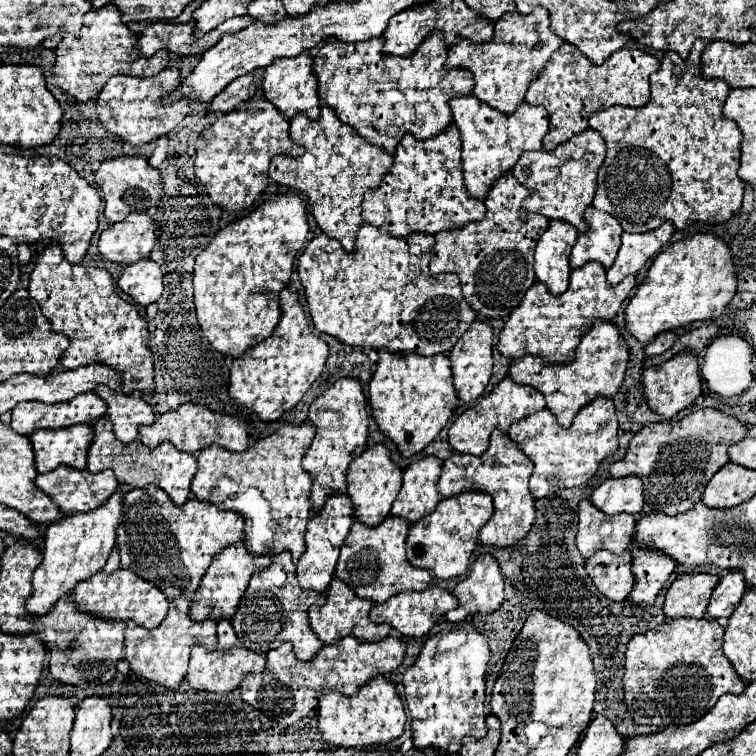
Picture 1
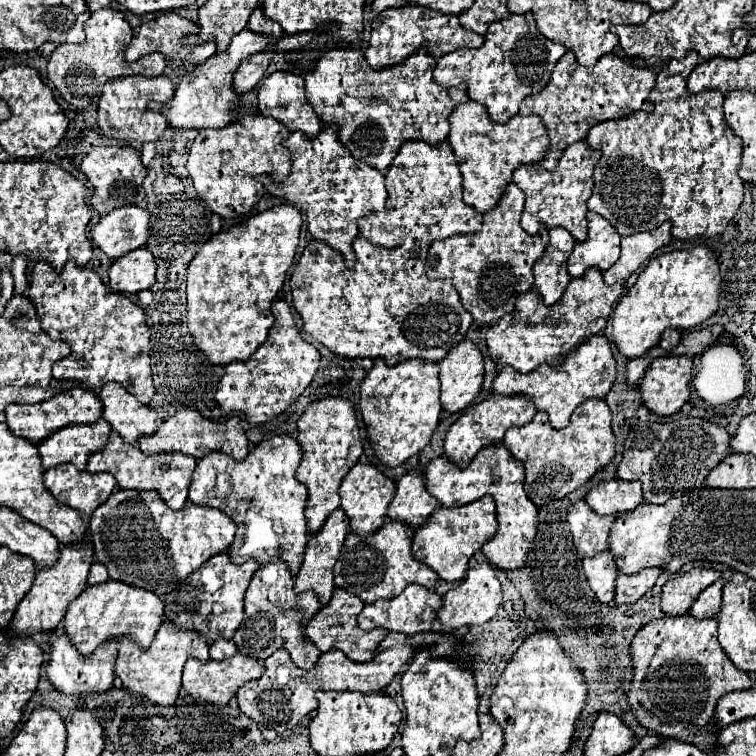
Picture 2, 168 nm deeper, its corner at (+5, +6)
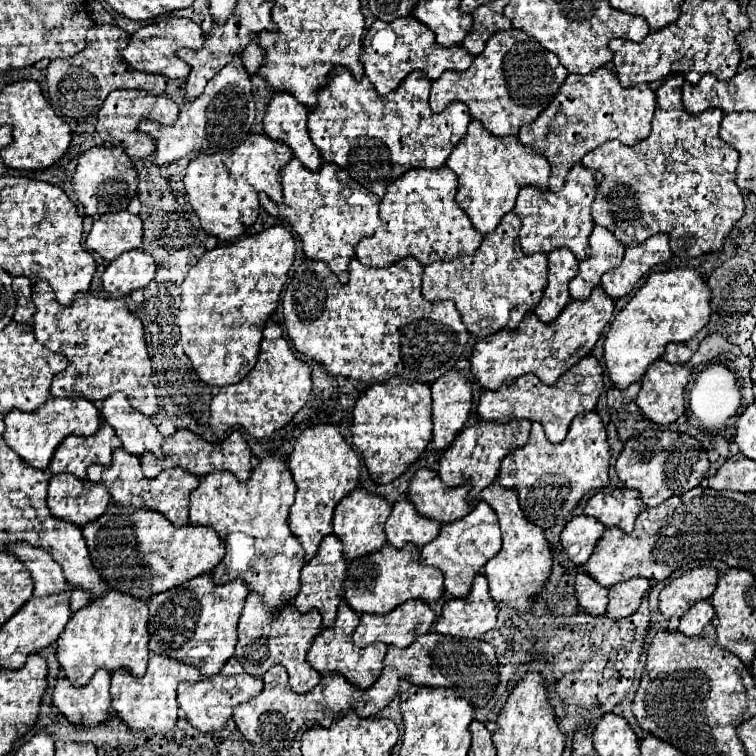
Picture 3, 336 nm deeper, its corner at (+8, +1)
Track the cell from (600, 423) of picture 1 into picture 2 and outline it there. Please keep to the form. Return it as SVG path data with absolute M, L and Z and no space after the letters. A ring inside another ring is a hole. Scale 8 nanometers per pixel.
M585 400L575 408L569 426L563 430L551 428L547 414L537 412L529 424L509 428L503 444L525 464L525 492L535 506L541 506L583 486L597 470L613 460L615 436L611 430L611 410L605 400Z

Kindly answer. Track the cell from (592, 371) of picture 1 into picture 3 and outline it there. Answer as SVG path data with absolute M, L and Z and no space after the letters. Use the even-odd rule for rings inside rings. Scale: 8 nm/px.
M584 357L580 363L576 363L566 375L562 375L554 385L544 385L534 375L522 375L512 385L504 385L498 391L486 391L478 401L478 415L484 421L492 423L508 423L512 419L528 419L542 423L546 437L552 443L562 443L572 419L580 413L588 413L594 409L604 381L602 381L602 367L594 357Z

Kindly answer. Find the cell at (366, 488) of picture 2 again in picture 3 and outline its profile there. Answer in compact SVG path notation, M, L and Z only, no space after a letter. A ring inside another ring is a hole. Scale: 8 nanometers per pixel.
M354 489L336 505L334 535L342 541L342 551L346 559L358 559L362 555L370 555L382 549L382 545L386 543L384 523L390 517L390 511L392 511L392 505L386 499L378 495L370 495L364 489Z

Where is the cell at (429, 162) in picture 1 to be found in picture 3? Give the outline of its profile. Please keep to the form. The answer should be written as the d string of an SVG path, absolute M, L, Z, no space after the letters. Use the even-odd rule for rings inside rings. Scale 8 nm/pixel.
M448 167L436 171L410 169L404 177L388 187L388 195L380 201L382 231L362 239L356 245L356 257L366 267L388 267L404 257L414 257L420 265L434 261L450 261L460 255L474 255L482 243L482 235L472 227L464 211L456 203L458 179Z

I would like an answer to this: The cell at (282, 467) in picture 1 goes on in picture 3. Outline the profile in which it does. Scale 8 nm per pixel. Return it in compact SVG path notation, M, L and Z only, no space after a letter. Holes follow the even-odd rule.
M264 457L246 483L240 483L228 471L218 471L214 475L208 475L200 481L200 487L190 495L190 525L212 527L226 547L224 559L212 571L212 581L216 585L224 585L234 579L242 579L250 593L262 595L262 601L272 615L276 615L276 611L282 611L300 591L304 549L300 547L298 539L290 535L290 527L286 521L288 507L292 505L294 495L296 495L296 483L292 483L292 475L286 469L286 461L280 457Z

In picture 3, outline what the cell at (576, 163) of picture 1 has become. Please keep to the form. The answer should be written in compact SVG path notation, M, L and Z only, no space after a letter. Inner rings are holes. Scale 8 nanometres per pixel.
M576 165L568 173L568 179L560 193L552 193L552 191L542 193L536 187L526 187L524 191L520 191L514 213L522 221L520 247L522 247L524 255L534 255L538 251L548 255L552 249L568 247L576 255L578 261L588 259L588 255L590 255L588 237L594 229L594 221L590 215L590 205L596 195L594 185L596 185L594 173L582 165Z

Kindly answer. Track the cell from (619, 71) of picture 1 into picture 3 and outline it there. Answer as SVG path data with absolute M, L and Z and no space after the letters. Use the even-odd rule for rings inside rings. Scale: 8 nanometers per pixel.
M606 67L594 69L588 75L568 75L568 79L564 81L564 87L560 87L560 93L556 95L556 99L552 99L552 103L548 105L548 109L544 113L540 113L540 117L530 123L528 127L522 127L518 133L518 139L522 145L536 149L540 155L544 155L550 165L552 165L552 175L550 175L550 191L560 191L568 171L582 161L582 157L600 147L602 143L610 141L610 139L618 139L624 145L636 145L638 141L646 139L650 135L650 121L654 117L654 109L656 109L656 95L648 85L636 85L630 89L624 89L616 75L610 73Z

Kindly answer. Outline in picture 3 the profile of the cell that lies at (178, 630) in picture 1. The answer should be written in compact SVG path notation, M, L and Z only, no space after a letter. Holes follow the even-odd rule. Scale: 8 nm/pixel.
M150 657L148 671L144 677L136 679L124 669L112 673L112 687L110 687L112 709L134 733L142 733L148 729L152 729L154 733L168 733L178 721L178 705L176 705L178 683L182 681L196 683L200 679L202 675L196 671L196 667L172 663L172 659L164 659L164 657Z

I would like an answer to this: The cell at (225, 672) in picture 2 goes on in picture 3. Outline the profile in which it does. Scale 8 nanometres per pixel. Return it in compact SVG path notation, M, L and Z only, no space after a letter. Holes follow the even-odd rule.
M248 673L228 677L214 675L214 679L202 679L198 683L180 683L176 699L184 717L200 733L214 733L226 727L226 721L232 717L232 709L236 705L254 699L260 691L262 691L262 679L256 679L254 675L248 675Z

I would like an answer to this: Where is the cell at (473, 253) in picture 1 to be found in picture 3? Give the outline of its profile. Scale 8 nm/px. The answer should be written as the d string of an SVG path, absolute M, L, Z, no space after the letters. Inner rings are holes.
M508 213L502 217L500 225L494 233L486 235L482 241L482 247L474 255L462 255L448 263L432 263L424 267L424 283L422 283L422 295L426 301L444 301L452 299L456 303L456 309L474 337L486 337L492 333L498 333L502 329L514 331L522 317L530 313L542 299L544 289L548 285L548 259L544 253L536 253L532 257L524 255L518 245L518 231L520 231L520 219L514 213Z

